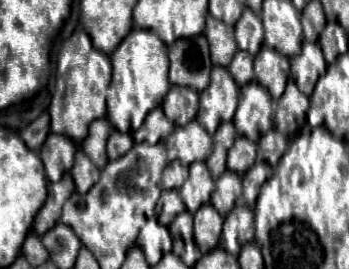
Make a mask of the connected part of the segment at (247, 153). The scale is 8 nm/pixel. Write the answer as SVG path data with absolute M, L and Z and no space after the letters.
M239 136L237 142L231 146L229 156L227 156L227 168L231 172L237 172L239 176L243 176L255 162L255 142L249 142L245 136Z

